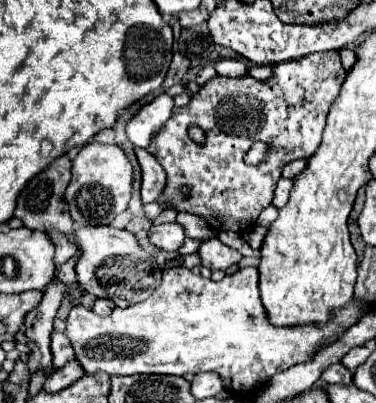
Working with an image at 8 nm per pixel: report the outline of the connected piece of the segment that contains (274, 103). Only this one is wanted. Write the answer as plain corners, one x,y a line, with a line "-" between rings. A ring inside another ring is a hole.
329,50
329,52
307,54
305,58
293,62
275,64
267,80
255,80
253,76
227,78
217,74
215,78
199,86
199,92
193,94
187,106
173,108
173,118
165,122
165,126
153,136
153,142
147,148
147,152
151,152
157,158
157,162
163,166
167,174
167,184
165,190
161,192
161,198
157,198
157,204
163,208
171,204
177,212
191,212
203,216
215,232
223,232
223,230
243,232
249,226
253,226
261,210
271,204
273,190
277,180
281,178
283,166
297,158
309,158
321,144
321,134
325,128
329,106
333,98
337,98
345,74
347,70
341,64
339,52
-
191,124
199,126
205,132
207,138
205,146
197,146
189,138
187,130
-
253,142
265,142
269,146
269,152
261,164
247,166
243,158
253,146
-
185,184
191,186
189,198
181,194
181,186

